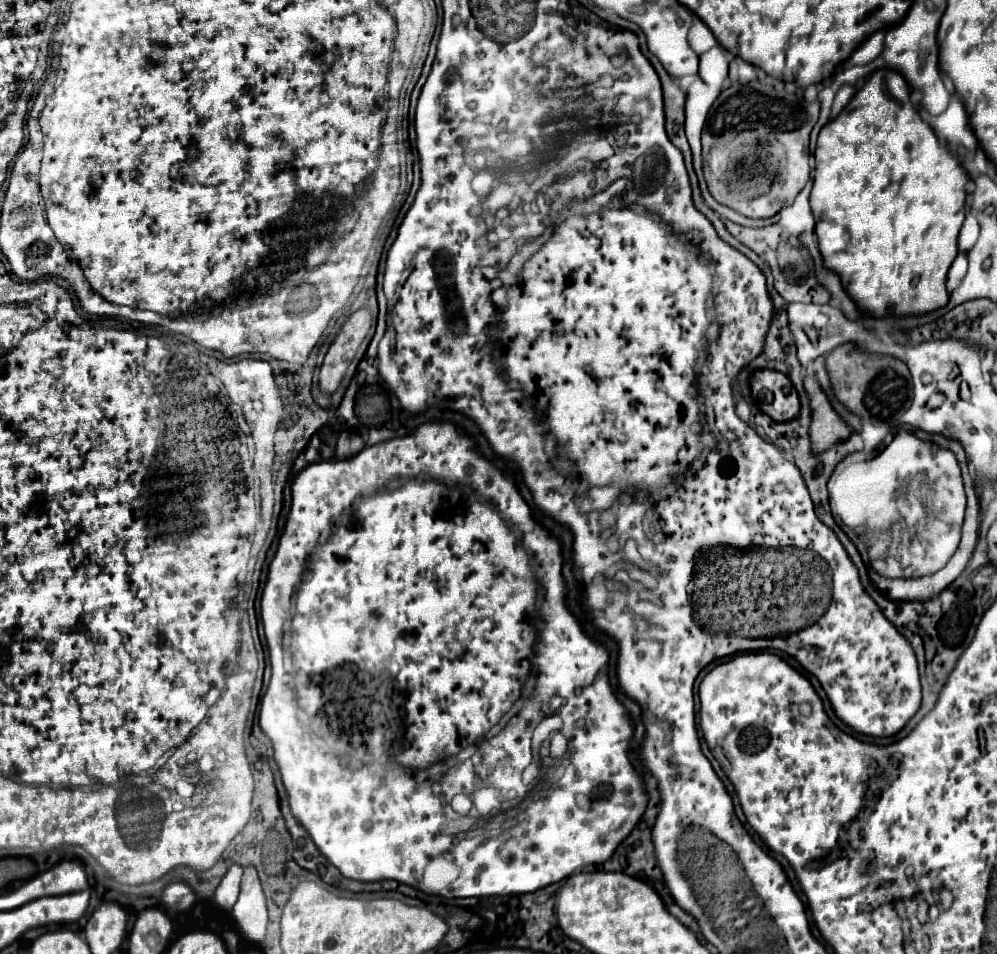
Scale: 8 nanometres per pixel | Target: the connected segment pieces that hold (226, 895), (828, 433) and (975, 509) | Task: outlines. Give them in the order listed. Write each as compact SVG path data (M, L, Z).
M230 865L230 869L222 877L222 883L218 885L218 889L214 893L214 899L222 909L230 911L234 907L238 893L240 893L240 879L242 879L242 867Z
M810 375L804 379L804 389L810 397L810 407L812 407L812 425L810 425L812 451L820 453L830 449L834 443L848 439L852 431L848 423L844 423L844 419L830 405L826 393L816 381L816 375Z
M928 435L928 439L932 439L932 441L936 441L940 447L946 447L946 449L950 449L950 451L954 451L956 453L956 457L958 457L958 461L960 461L960 467L962 467L962 477L964 477L964 487L966 487L966 497L968 497L968 507L966 507L966 519L964 519L964 525L962 525L962 541L960 541L960 545L958 545L958 549L956 549L956 553L952 555L952 559L946 563L946 567L942 567L940 571L936 571L936 573L932 573L932 575L924 575L924 577L920 577L920 579L886 579L886 577L880 577L880 575L874 575L874 585L884 593L884 595L888 595L890 599L906 599L906 601L910 601L910 599L928 599L928 597L934 597L934 595L938 595L942 589L946 589L962 571L964 571L964 567L968 565L968 561L970 561L970 555L972 555L972 551L974 551L974 547L976 547L976 541L978 541L978 527L980 527L980 519L978 519L978 515L980 515L980 501L978 501L978 489L976 489L976 483L972 481L972 477L970 477L970 473L968 473L968 467L966 467L966 453L964 453L964 447L962 447L962 443L960 441L956 441L956 439L946 439L944 435Z

